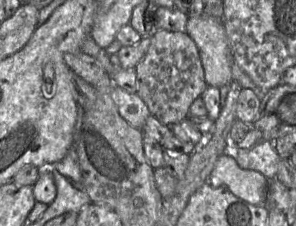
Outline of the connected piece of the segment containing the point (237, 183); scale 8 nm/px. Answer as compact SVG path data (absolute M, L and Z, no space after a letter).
M223 153L217 158L208 184L214 188L226 187L233 195L252 205L265 204L268 180L257 171L240 168L230 155Z

